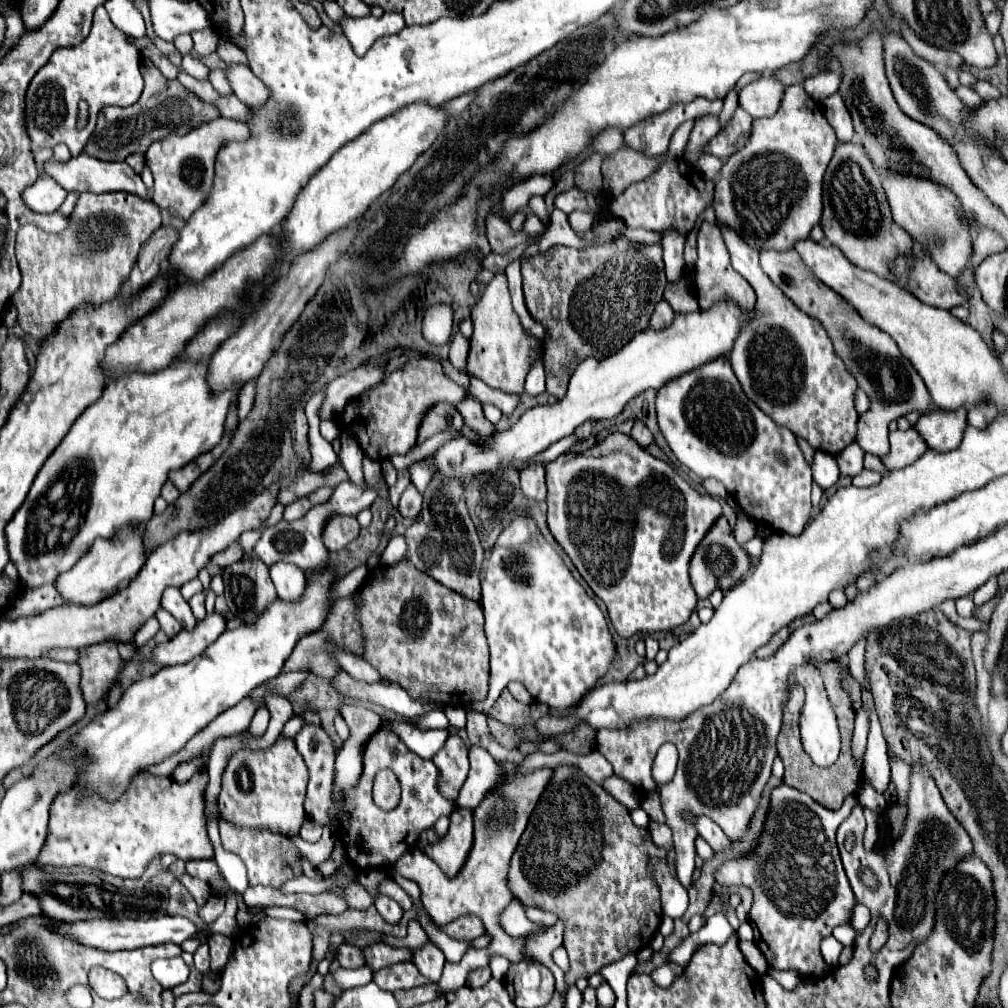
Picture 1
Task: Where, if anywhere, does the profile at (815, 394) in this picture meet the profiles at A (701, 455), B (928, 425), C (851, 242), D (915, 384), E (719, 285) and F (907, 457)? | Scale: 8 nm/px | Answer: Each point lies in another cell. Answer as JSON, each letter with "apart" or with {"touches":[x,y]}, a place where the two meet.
{"A":{"touches":[755,402]},"B":"apart","C":"apart","D":{"touches":[810,316]},"E":{"touches":[736,269]},"F":"apart"}

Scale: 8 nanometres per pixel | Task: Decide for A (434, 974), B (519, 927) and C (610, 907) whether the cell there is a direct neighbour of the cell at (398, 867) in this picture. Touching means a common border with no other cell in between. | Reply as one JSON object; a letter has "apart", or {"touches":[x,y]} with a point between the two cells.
{"A":{"touches":[441,972]},"B":{"touches":[503,927]},"C":{"touches":[521,836]}}

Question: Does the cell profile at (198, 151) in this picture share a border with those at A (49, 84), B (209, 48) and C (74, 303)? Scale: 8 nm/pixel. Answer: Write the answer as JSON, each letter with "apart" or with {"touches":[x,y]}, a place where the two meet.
{"A":"apart","B":"apart","C":{"touches":[155,204]}}

